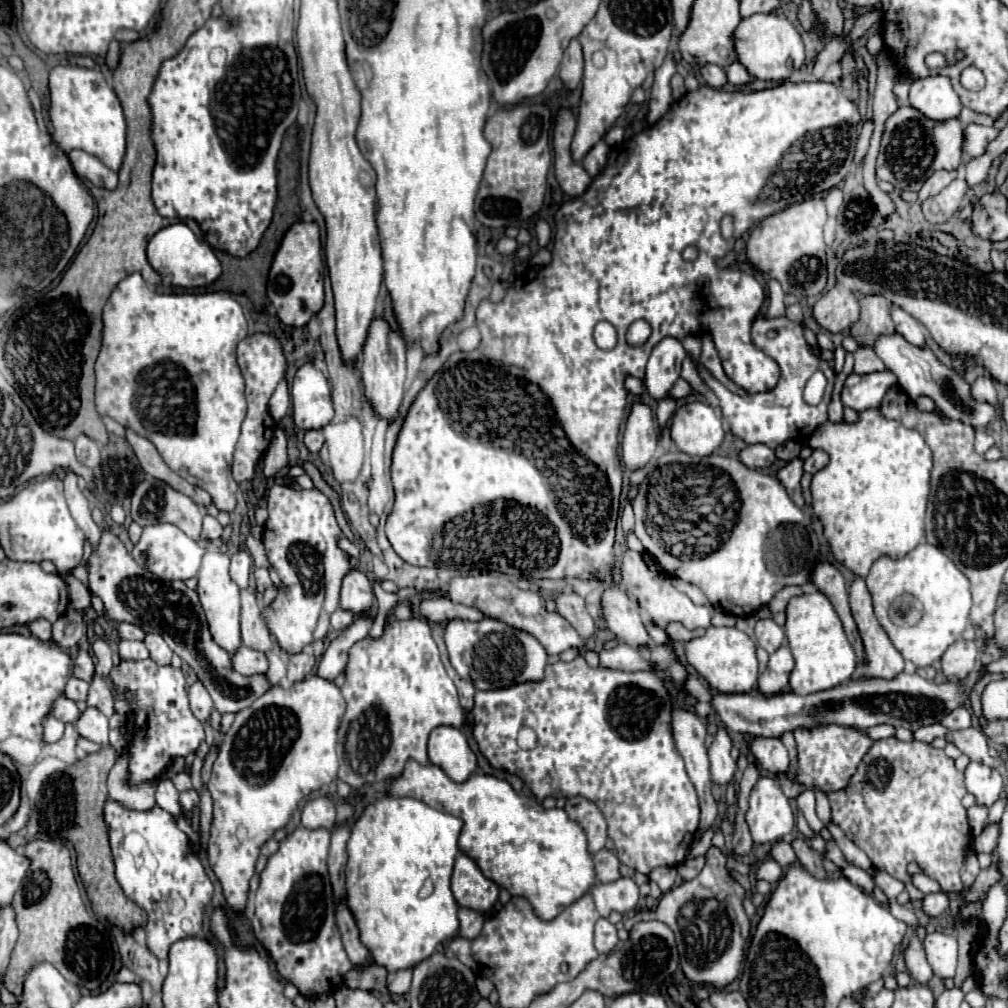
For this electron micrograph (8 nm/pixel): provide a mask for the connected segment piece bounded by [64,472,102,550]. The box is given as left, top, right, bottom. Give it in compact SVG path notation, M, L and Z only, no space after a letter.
M68 472L66 478L64 478L64 494L66 494L66 500L68 500L68 508L70 508L70 514L74 516L76 524L86 534L86 540L92 544L92 550L96 550L98 540L102 536L102 528L94 524L94 520L90 516L88 498L82 494L82 490L78 490L76 482L78 482L78 476Z

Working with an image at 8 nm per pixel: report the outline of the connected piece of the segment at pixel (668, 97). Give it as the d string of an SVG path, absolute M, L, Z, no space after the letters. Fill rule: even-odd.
M668 56L666 62L656 70L656 78L654 78L652 92L650 92L650 112L646 116L648 124L656 124L670 110L674 102L670 80L674 74L676 74L676 64L672 56Z

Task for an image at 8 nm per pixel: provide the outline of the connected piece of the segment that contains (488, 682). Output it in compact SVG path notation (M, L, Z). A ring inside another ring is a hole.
M486 618L482 622L466 622L466 620L450 620L446 626L446 648L458 650L468 664L470 678L476 690L498 690L510 688L514 684L542 680L544 668L548 662L548 654L544 646L528 632L516 630L506 622Z

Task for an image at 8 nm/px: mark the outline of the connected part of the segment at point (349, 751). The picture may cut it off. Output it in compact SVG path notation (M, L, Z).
M388 614L384 634L380 638L366 636L350 648L344 678L346 680L340 692L346 700L346 712L338 730L336 754L340 760L338 778L350 784L352 788L360 788L368 782L386 782L394 776L400 776L408 758L414 758L420 764L428 764L428 734L436 726L460 728L464 722L464 710L458 702L456 686L442 666L436 642L430 634L428 620L422 616L398 620L394 614Z

